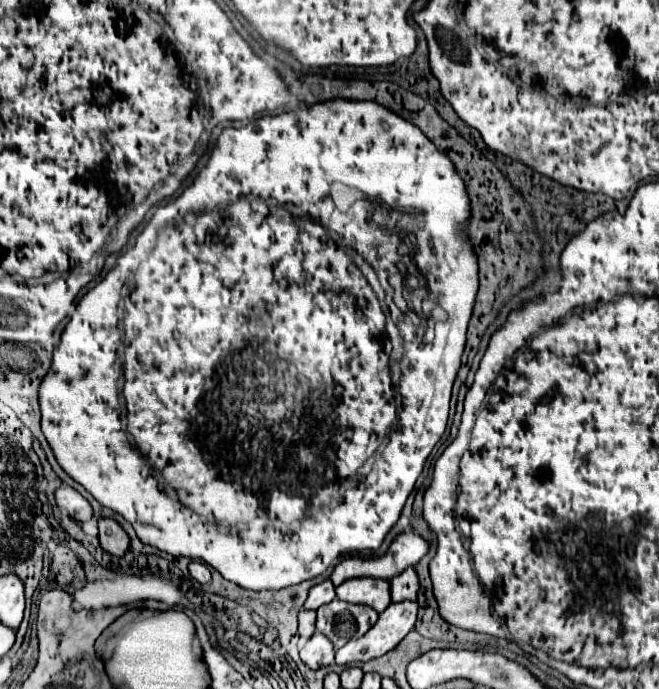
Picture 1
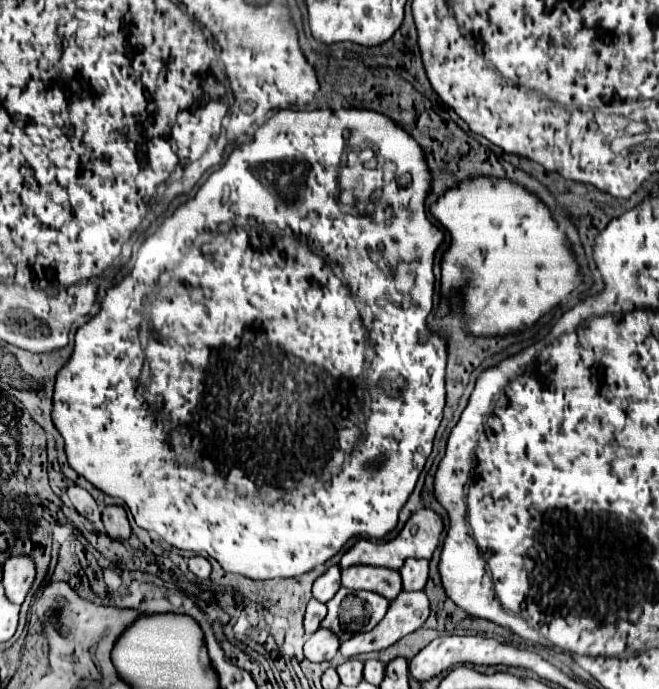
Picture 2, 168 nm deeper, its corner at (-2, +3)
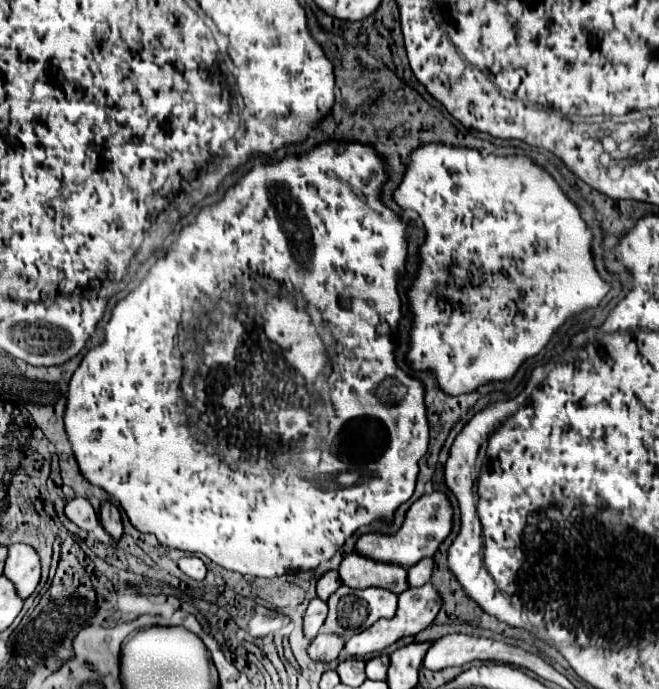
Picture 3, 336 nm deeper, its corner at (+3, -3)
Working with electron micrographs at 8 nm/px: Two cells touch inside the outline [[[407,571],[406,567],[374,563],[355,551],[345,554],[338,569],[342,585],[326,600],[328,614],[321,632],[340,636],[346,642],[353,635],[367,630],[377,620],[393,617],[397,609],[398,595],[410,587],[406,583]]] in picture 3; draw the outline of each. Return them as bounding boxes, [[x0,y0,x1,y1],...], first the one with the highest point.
[[338,551,410,595],[321,585,398,642]]

